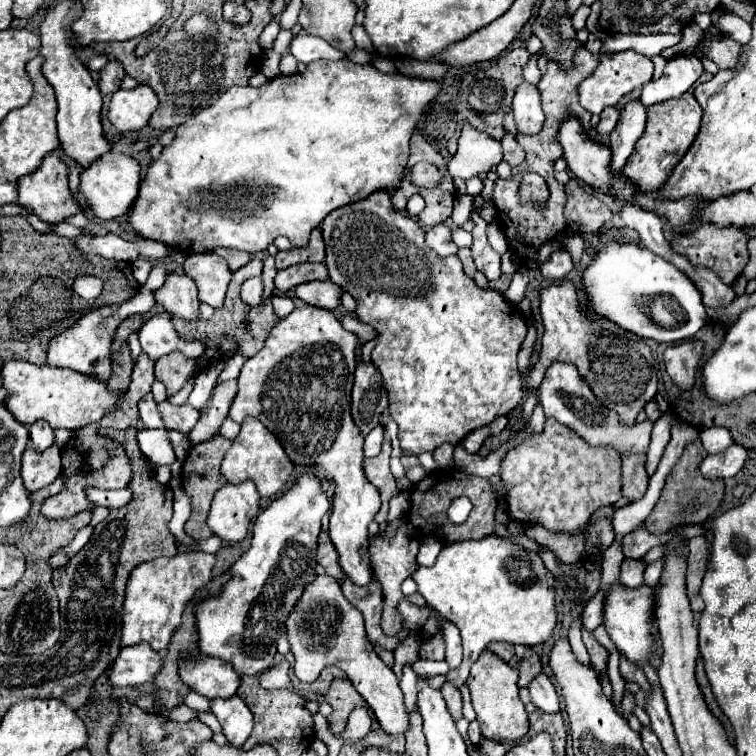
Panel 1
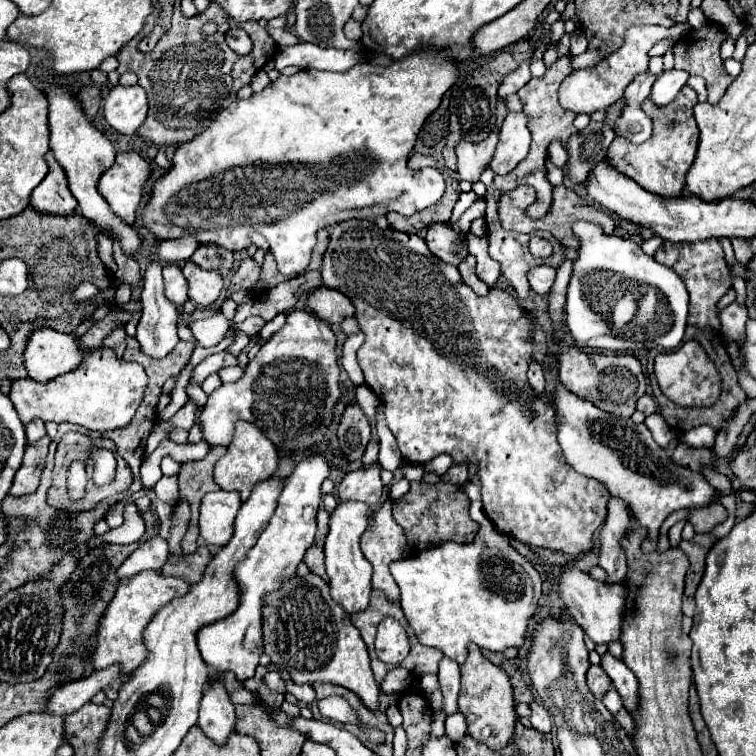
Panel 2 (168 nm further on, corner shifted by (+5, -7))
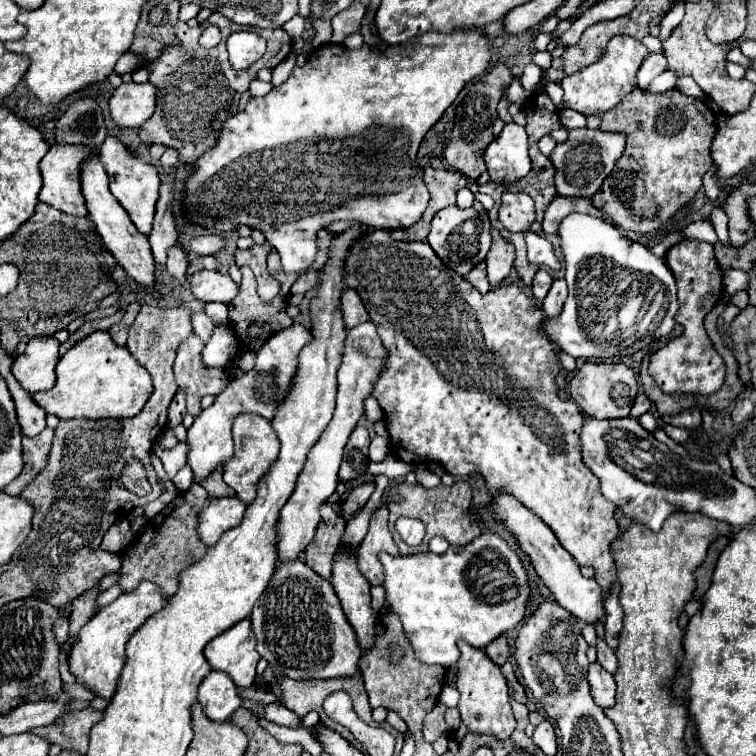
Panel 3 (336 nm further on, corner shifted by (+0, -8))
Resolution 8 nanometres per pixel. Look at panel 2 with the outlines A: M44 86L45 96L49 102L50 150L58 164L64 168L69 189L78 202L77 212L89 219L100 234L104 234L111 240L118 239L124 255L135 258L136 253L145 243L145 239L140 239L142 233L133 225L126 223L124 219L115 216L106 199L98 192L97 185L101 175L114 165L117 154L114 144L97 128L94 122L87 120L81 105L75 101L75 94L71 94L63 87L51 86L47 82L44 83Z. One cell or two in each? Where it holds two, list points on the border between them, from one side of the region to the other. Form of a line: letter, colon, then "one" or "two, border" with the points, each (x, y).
A: one

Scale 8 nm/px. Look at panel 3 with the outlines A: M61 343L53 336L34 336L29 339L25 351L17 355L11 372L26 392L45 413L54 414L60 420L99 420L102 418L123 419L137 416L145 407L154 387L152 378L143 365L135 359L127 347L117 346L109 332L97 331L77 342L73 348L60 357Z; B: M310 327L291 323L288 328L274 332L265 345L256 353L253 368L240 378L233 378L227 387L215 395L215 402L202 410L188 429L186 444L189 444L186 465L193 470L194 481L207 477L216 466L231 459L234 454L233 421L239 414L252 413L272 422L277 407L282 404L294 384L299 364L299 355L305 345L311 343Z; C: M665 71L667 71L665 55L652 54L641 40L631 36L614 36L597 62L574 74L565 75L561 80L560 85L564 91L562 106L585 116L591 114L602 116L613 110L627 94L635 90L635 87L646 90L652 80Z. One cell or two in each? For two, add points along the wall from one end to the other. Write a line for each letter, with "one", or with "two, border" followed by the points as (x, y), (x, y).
A: two, border (60, 357), (57, 361), (55, 383), (47, 390), (30, 393)
B: one
C: two, border (651, 54), (638, 67), (636, 74), (636, 84), (638, 86)

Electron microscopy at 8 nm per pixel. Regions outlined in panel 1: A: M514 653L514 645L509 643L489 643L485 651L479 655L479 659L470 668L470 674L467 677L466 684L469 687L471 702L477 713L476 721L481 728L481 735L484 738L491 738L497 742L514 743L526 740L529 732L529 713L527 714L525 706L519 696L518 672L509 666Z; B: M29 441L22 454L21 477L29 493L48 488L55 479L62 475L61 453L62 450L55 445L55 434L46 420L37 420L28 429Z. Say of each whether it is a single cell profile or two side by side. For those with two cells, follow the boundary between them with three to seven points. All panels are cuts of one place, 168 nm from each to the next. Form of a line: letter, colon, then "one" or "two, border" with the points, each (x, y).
A: two, border (486, 650), (495, 653), (508, 663)
B: two, border (54, 445), (39, 452), (33, 447), (28, 446)

